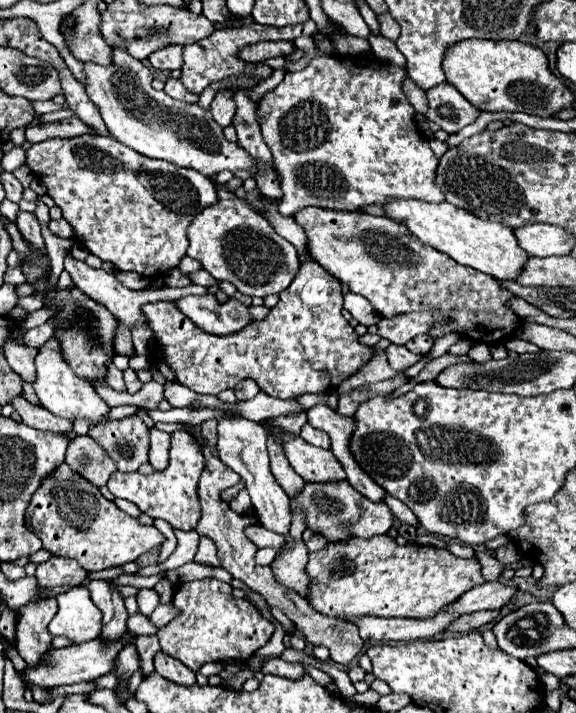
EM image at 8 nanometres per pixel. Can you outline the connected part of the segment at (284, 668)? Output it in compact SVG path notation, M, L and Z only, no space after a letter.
M276 658L276 660L266 660L262 664L260 672L282 676L282 678L300 678L304 674L304 668L300 664L290 664L290 662L284 662L284 660Z

